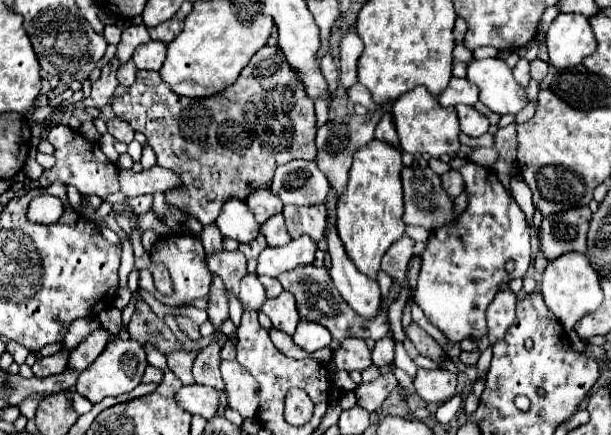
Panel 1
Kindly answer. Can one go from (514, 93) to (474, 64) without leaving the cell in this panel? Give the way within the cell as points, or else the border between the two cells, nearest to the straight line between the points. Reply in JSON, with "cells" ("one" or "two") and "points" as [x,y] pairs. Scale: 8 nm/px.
{"cells":"one","points":[[491,85]]}

